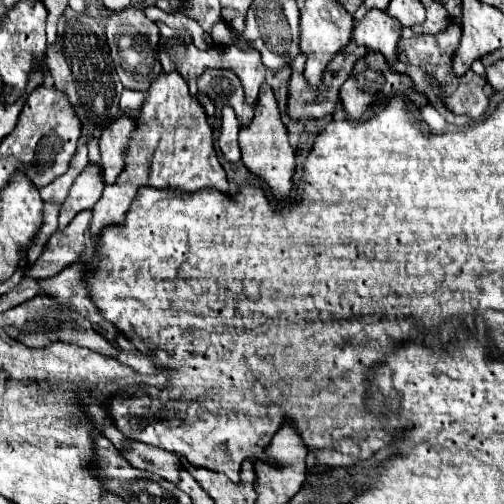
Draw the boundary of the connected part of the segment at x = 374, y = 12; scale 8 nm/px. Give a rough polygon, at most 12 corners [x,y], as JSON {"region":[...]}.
{"region":[[371,9],[353,27],[353,39],[397,61],[401,25]]}

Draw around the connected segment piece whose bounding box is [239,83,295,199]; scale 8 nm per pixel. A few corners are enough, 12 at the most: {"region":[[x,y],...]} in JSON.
{"region":[[261,85],[239,131],[243,163],[279,199],[291,191],[295,149],[275,91]]}

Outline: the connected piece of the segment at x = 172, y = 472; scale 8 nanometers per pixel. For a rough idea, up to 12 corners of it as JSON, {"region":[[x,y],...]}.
{"region":[[131,441],[119,451],[133,467],[177,483],[181,461],[165,449]]}

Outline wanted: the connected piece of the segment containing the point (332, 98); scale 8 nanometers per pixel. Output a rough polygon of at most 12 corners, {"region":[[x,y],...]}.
{"region":[[305,55],[291,61],[289,115],[321,119],[331,115],[355,55],[337,55],[321,85],[303,77]]}

